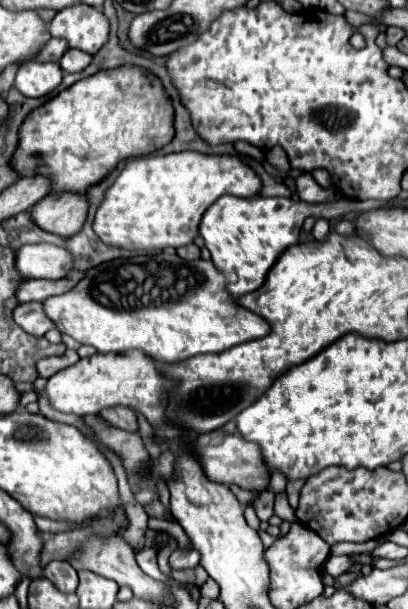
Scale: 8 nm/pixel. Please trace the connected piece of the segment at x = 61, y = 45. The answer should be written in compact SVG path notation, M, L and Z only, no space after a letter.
M50 39L36 55L36 61L58 61L64 51L68 49L68 43L64 39Z

